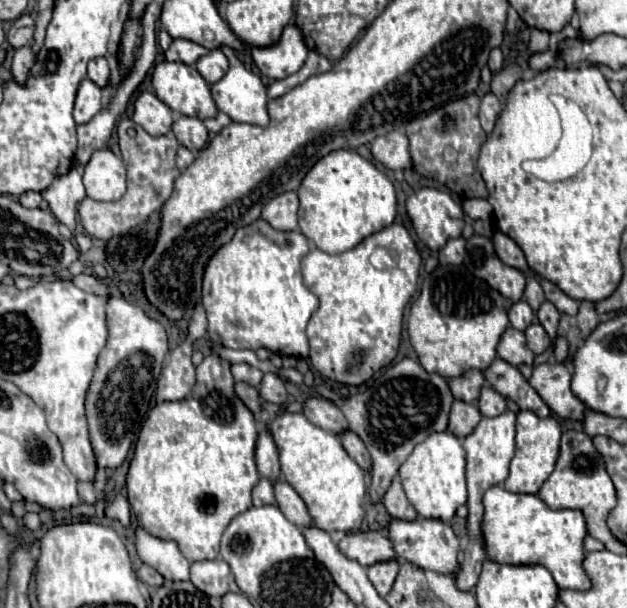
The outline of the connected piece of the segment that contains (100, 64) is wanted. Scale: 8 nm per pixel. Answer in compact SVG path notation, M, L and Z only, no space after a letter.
M107 58L91 60L89 66L87 66L87 76L89 76L89 80L93 80L99 88L105 88L107 82L109 82L109 64L107 64Z

